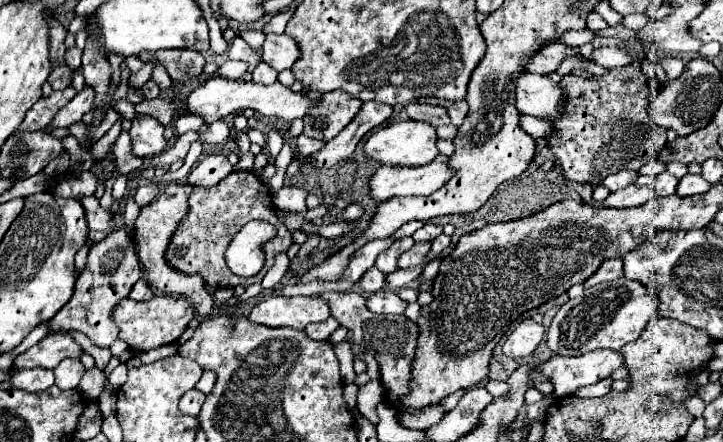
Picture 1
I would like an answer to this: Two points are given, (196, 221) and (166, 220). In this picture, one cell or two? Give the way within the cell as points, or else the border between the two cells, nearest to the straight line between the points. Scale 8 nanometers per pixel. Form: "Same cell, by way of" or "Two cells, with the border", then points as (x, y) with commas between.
Two cells, with the border (193, 186), (193, 191), (188, 201), (188, 214), (180, 223), (179, 228), (176, 229), (176, 232), (172, 237), (171, 245), (168, 245), (168, 260)

